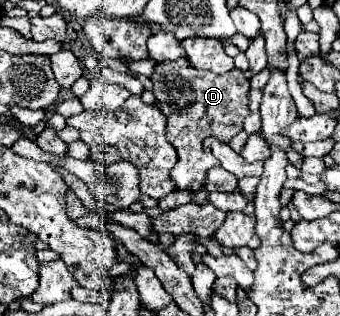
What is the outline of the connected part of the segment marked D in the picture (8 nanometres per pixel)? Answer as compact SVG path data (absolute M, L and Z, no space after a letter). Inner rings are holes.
M180 57L178 61L156 63L152 73L152 85L152 93L156 95L156 107L168 119L166 137L178 153L178 163L170 171L172 181L178 189L192 189L192 201L204 203L208 199L208 193L202 189L206 171L220 163L208 149L202 147L202 141L206 137L218 137L218 141L228 143L236 133L242 131L242 121L248 115L250 83L240 69L216 75L210 71L198 71L190 65L186 57ZM188 97L192 97L192 101L186 101Z

